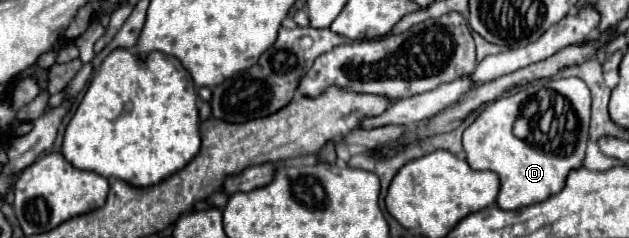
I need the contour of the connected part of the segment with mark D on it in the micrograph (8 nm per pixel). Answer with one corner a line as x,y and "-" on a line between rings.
524,88
512,96
500,96
498,100
490,102
464,132
462,142
464,142
466,162
474,170
492,170
500,176
502,188
498,194
498,206
502,210
524,208
560,192
566,184
566,176
572,170
578,170
584,160
584,150
588,142
588,120
590,120
588,112
584,114
584,120
578,124
578,128
568,128
568,116
566,116
566,130
572,130
572,132
566,132
562,140
558,138
558,142
550,142
548,152
512,134
514,122
522,114
520,112
522,104
532,96
534,96
534,90
530,88

